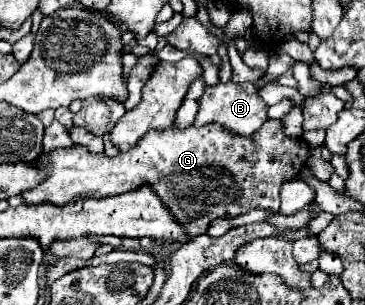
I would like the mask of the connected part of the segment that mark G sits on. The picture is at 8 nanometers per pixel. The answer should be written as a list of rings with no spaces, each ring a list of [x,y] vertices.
[[[268,120],[254,136],[236,136],[228,128],[220,124],[206,124],[206,126],[188,126],[188,128],[164,128],[164,130],[150,130],[142,140],[130,148],[128,152],[120,152],[116,156],[92,154],[84,146],[72,148],[58,148],[50,154],[40,156],[42,172],[46,172],[46,180],[30,190],[24,192],[24,204],[68,204],[70,200],[78,198],[106,198],[124,192],[132,192],[140,186],[150,186],[168,212],[174,216],[178,224],[182,224],[184,232],[190,238],[206,234],[208,226],[216,218],[236,218],[246,214],[254,208],[278,212],[280,210],[280,188],[284,182],[294,180],[306,168],[310,158],[310,146],[302,138],[292,138],[282,132],[282,120]]]

